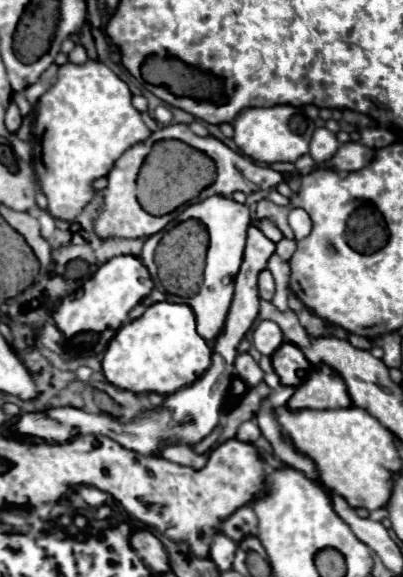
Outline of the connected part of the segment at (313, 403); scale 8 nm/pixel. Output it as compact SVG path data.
M315 364L307 382L295 390L287 406L291 406L291 410L349 408L351 398L345 382L339 378L339 374L335 374L335 370L331 370L327 364Z

